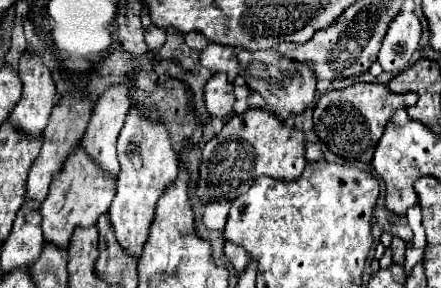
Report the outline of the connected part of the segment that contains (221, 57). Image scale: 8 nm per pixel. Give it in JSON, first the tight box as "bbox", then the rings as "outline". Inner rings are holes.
{"bbox":[200,44,238,82],"outline":[[[208,44],[206,50],[200,54],[202,64],[212,72],[226,72],[228,80],[234,82],[238,76],[238,58],[234,48],[222,48],[222,44]]]}

